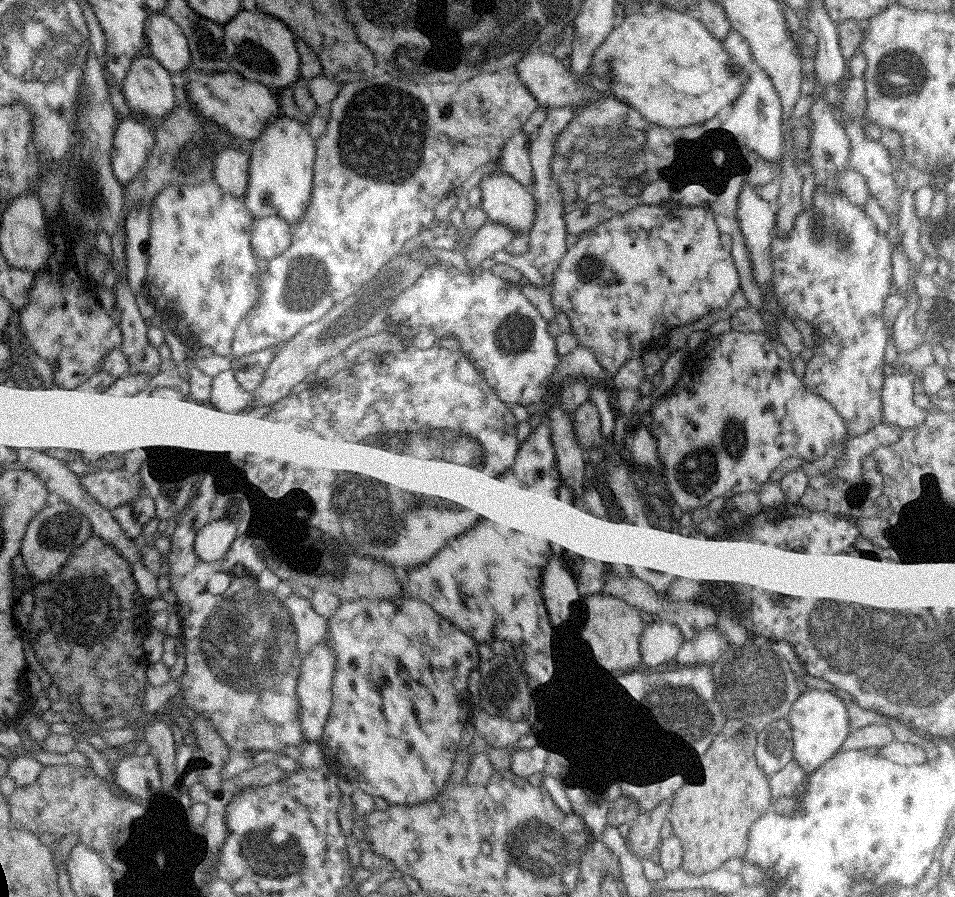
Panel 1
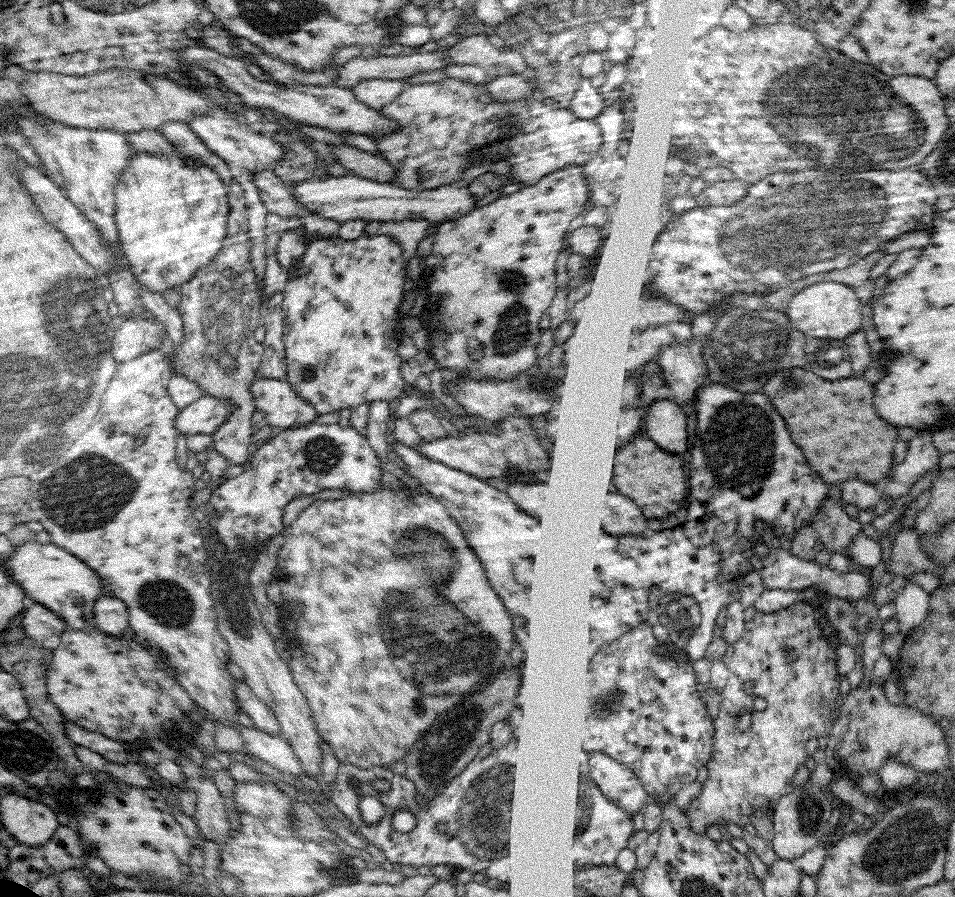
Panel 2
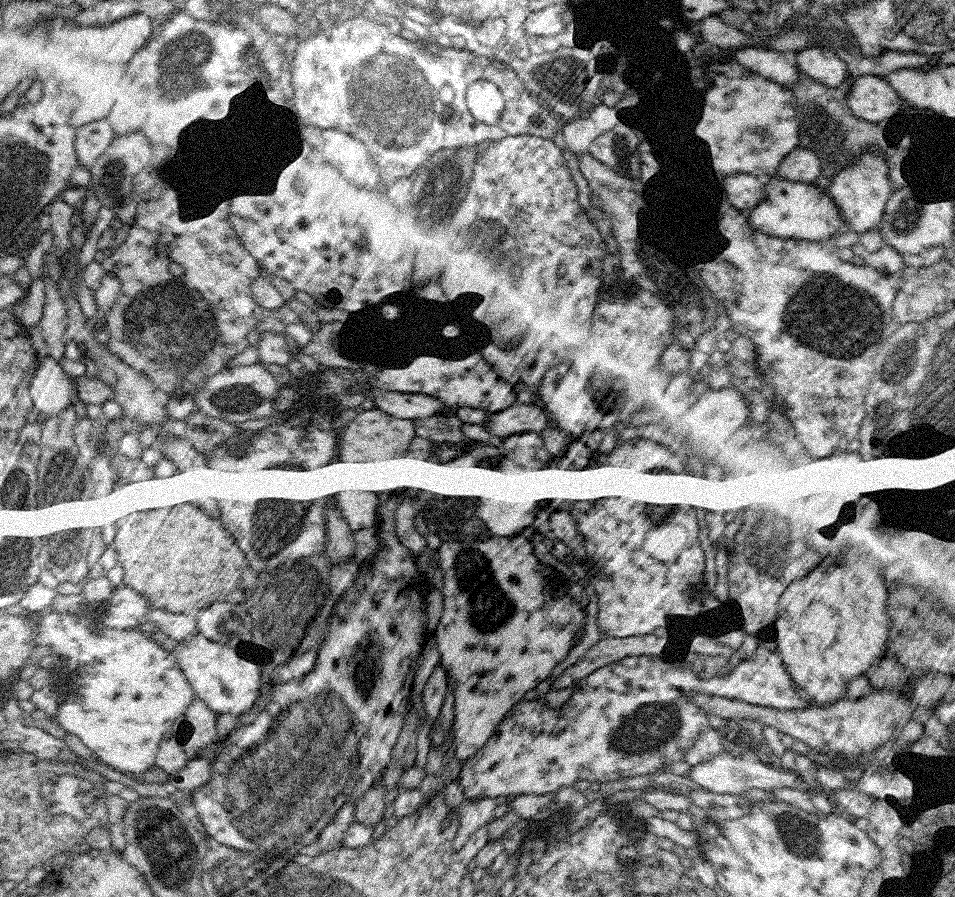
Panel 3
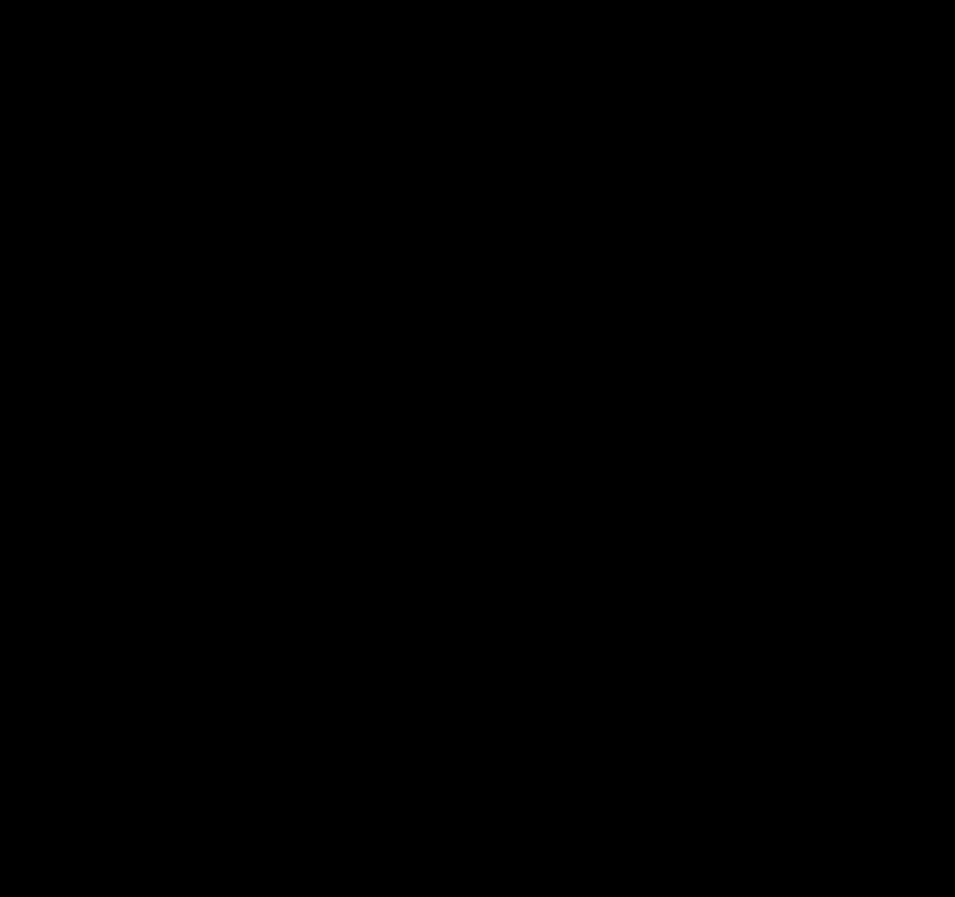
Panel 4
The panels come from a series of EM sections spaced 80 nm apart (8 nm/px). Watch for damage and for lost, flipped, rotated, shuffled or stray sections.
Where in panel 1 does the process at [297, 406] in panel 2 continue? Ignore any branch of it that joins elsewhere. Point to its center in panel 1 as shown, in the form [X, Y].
[549, 244]

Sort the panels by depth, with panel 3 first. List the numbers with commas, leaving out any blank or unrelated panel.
3, 1, 2

